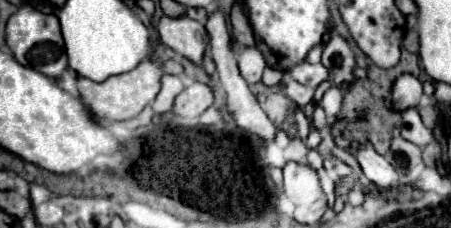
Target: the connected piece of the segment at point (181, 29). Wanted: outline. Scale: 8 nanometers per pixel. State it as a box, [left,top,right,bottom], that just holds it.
[158,17,210,65]

